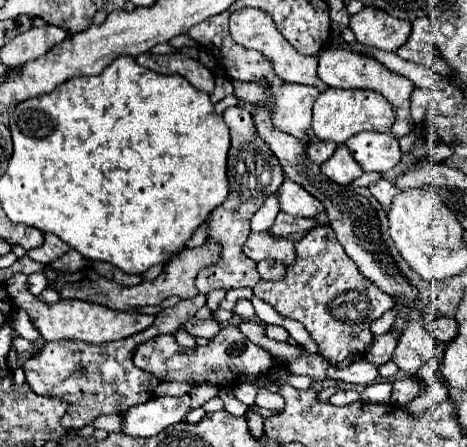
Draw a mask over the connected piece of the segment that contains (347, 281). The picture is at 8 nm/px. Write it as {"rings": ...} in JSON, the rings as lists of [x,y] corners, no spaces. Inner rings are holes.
{"rings":[[[317,225],[295,243],[297,261],[287,267],[283,281],[259,281],[253,287],[255,297],[273,305],[283,317],[305,325],[309,335],[317,341],[321,355],[329,361],[341,363],[353,353],[365,355],[371,349],[373,335],[369,323],[379,319],[393,307],[391,295],[383,293],[373,281],[359,273],[359,267],[347,257],[329,225]]]}

